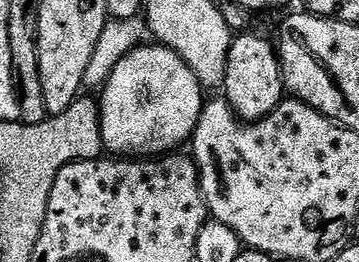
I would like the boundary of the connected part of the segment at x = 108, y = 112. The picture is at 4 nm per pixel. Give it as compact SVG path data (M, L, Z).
M156 41L135 48L127 53L127 57L123 57L123 61L119 61L119 65L115 65L99 95L101 136L105 151L113 157L160 157L176 152L180 143L188 144L192 140L201 108L207 102L206 96L201 94L203 88L200 81L177 51Z

